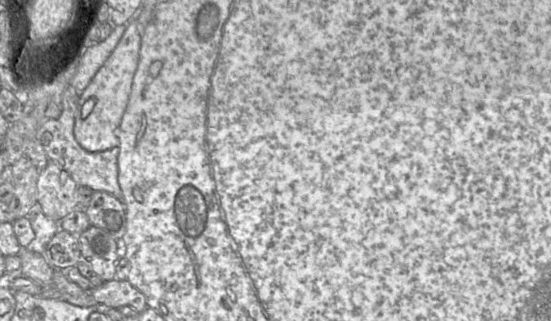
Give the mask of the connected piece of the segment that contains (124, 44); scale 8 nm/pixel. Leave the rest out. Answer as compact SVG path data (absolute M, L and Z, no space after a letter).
M129 20L128 23L117 46L79 97L74 136L77 143L91 153L119 147L117 129L129 101L133 78L138 67L142 38L138 22Z

